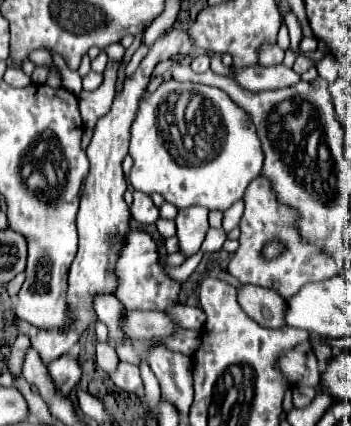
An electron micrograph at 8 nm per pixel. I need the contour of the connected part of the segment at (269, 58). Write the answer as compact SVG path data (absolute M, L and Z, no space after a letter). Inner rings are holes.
M265 43L263 47L259 47L259 63L269 67L269 65L279 65L283 61L283 49L275 43Z

